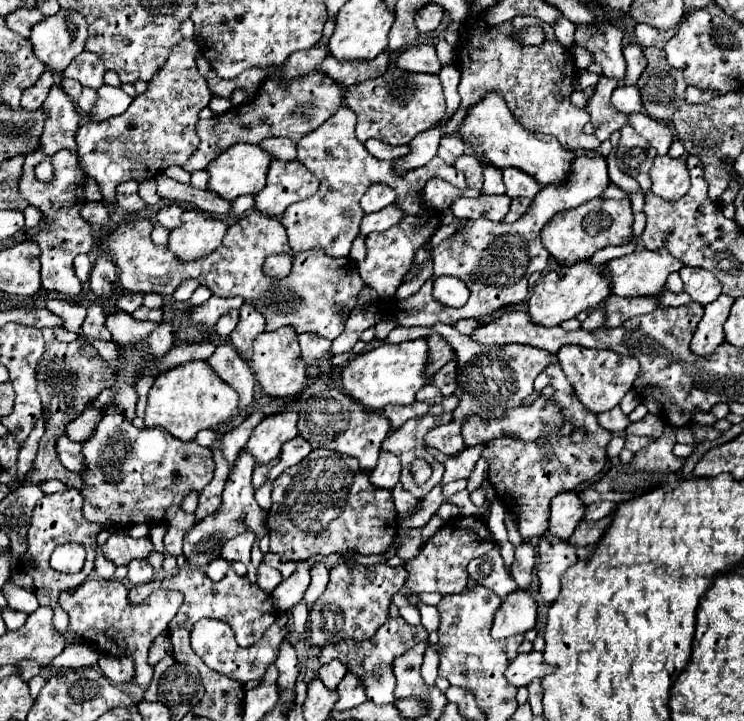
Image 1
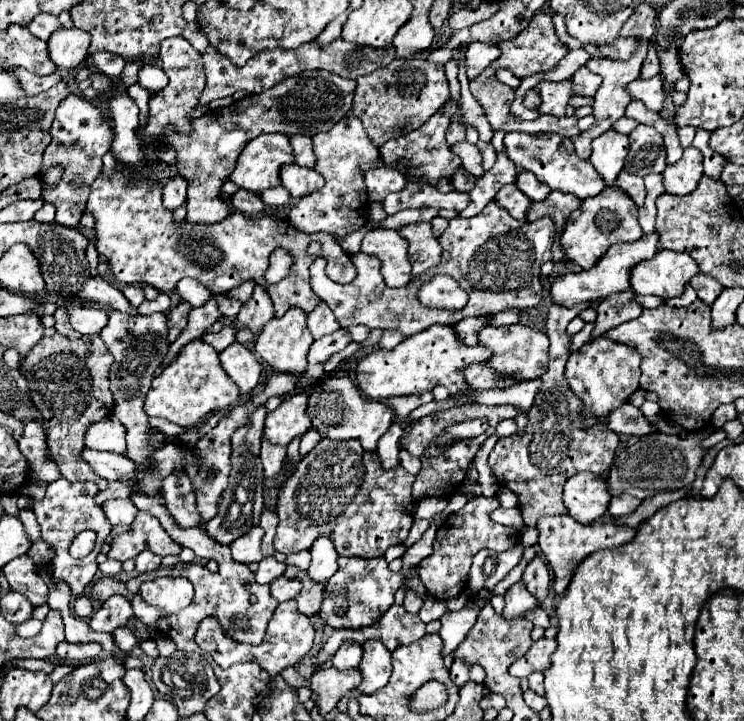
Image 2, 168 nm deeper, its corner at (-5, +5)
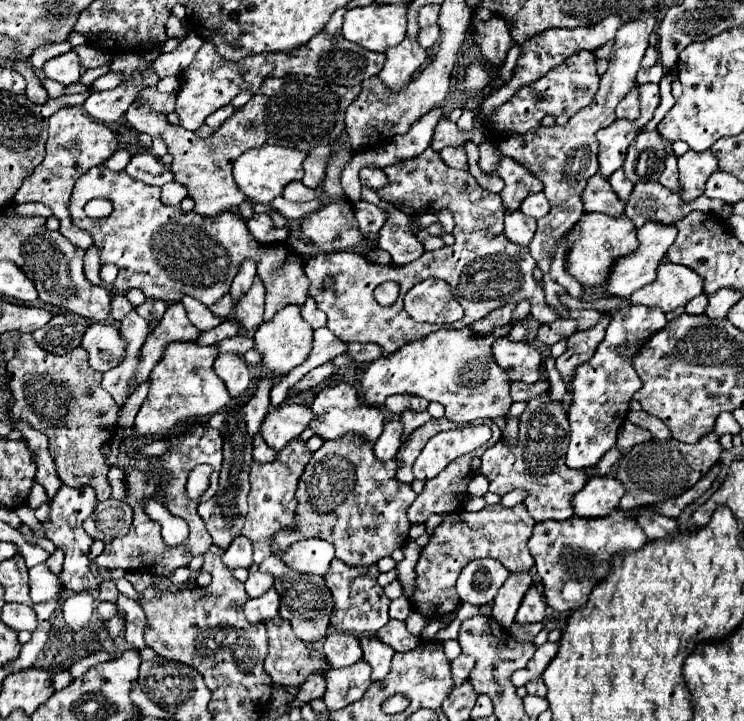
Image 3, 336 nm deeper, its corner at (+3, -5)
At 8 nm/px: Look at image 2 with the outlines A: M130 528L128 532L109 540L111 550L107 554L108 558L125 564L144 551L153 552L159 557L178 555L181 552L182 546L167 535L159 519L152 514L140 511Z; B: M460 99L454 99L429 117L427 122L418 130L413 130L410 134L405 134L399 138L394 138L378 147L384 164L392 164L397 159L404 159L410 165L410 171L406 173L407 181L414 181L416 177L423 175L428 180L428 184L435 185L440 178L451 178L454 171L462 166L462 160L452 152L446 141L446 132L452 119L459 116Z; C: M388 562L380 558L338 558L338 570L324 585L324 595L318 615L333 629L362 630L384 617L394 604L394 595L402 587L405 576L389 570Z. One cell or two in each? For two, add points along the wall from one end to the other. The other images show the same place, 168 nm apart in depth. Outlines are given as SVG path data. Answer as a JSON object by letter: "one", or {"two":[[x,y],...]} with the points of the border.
{"A":"one","B":"one","C":"one"}

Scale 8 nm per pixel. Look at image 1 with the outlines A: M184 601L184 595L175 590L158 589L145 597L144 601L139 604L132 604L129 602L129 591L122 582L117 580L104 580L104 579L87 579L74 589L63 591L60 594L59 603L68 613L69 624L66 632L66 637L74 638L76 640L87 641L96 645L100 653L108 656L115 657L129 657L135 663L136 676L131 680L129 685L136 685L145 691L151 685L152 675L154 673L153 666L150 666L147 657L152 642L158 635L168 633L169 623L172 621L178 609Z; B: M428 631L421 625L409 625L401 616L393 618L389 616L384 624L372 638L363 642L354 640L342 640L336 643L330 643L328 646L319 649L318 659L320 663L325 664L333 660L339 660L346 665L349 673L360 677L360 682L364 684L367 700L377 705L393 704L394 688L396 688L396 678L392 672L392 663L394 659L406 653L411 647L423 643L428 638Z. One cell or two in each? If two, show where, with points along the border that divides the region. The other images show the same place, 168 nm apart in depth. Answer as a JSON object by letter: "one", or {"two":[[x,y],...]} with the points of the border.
{"A":"one","B":"one"}

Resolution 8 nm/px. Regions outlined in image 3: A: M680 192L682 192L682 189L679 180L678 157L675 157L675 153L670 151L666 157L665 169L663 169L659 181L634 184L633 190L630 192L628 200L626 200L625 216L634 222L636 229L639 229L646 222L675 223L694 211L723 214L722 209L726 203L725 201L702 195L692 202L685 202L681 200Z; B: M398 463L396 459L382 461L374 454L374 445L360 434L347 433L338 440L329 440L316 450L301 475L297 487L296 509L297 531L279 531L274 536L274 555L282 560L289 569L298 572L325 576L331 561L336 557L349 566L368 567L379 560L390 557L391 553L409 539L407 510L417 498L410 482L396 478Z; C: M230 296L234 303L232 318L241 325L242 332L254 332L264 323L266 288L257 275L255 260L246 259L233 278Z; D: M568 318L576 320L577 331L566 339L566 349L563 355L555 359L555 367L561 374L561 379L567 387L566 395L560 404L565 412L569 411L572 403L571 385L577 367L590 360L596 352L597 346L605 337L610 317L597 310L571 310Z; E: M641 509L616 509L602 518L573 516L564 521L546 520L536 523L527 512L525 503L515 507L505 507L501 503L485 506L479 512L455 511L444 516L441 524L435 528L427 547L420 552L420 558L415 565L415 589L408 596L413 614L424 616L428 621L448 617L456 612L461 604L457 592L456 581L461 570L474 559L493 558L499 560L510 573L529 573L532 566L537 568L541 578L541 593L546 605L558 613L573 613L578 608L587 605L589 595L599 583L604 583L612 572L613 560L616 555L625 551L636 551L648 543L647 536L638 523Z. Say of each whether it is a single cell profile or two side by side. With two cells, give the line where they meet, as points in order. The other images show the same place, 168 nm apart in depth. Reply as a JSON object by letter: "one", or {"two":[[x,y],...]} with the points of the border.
{"A":{"two":[[657,181],[669,190],[679,194]]},"B":{"two":[[277,555],[301,538],[317,536],[332,545],[335,556]]},"C":{"two":[[256,275],[253,277],[251,285],[246,292],[235,302]]},"D":{"two":[[602,314],[595,325],[577,331]]},"E":{"two":[[536,523],[527,541],[534,565]]}}

